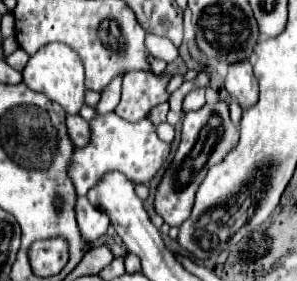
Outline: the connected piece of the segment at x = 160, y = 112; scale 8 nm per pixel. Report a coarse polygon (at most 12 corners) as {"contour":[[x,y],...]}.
{"contour":[[169,103],[157,105],[149,111],[147,119],[153,125],[165,121]]}

